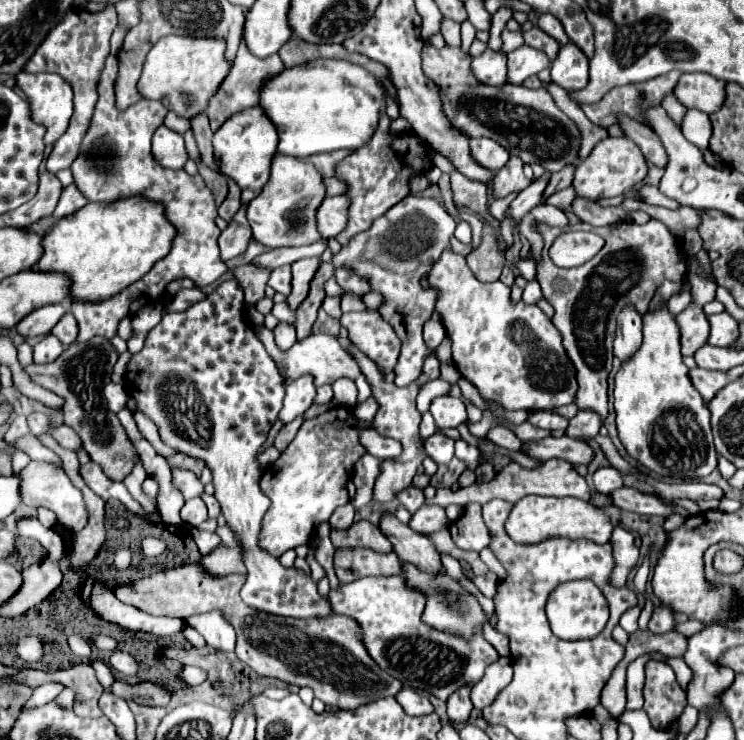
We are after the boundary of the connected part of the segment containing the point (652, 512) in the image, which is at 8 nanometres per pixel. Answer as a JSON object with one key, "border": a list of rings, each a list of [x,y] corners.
{"border":[[[629,486],[615,490],[613,500],[615,500],[615,506],[619,506],[621,510],[629,510],[637,514],[647,514],[647,516],[669,516],[671,514],[671,510],[663,506],[653,494],[645,494]]]}

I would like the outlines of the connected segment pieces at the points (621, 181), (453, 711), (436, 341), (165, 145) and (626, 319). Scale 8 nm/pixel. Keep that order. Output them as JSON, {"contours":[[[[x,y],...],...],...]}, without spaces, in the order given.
{"contours":[[[[607,136],[577,166],[573,186],[577,196],[599,200],[599,198],[611,198],[611,196],[623,194],[625,190],[641,184],[645,176],[647,176],[647,160],[641,154],[639,146],[625,136]]],[[[469,688],[457,690],[457,694],[451,694],[447,700],[447,716],[453,724],[465,724],[469,720],[469,714],[473,710],[473,704],[469,700]]],[[[429,320],[425,322],[425,328],[423,328],[423,340],[427,342],[429,348],[437,348],[445,338],[445,328],[439,320]]],[[[159,126],[153,134],[153,156],[163,168],[173,170],[183,168],[189,158],[183,144],[183,136],[165,126]]],[[[627,304],[621,308],[617,318],[617,336],[615,336],[615,356],[625,362],[641,346],[641,314],[635,306]]]]}

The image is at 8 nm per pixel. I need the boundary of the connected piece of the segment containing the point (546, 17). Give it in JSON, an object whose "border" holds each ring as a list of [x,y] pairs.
{"border":[[[541,14],[537,26],[539,26],[543,32],[547,32],[549,36],[553,36],[559,44],[567,44],[567,42],[569,42],[569,38],[565,38],[565,30],[563,30],[561,22],[559,22],[553,14]]]}

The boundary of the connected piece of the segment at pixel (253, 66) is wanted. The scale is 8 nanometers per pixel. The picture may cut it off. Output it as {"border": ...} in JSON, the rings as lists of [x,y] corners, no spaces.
{"border":[[[241,44],[235,64],[229,70],[227,78],[221,82],[221,86],[217,88],[217,92],[211,96],[209,106],[207,106],[207,116],[211,120],[211,130],[217,130],[227,118],[231,118],[237,112],[243,112],[247,108],[257,106],[257,86],[263,78],[267,78],[269,74],[277,74],[283,70],[283,62],[277,58],[255,58],[253,54],[249,54],[247,46]]]}

